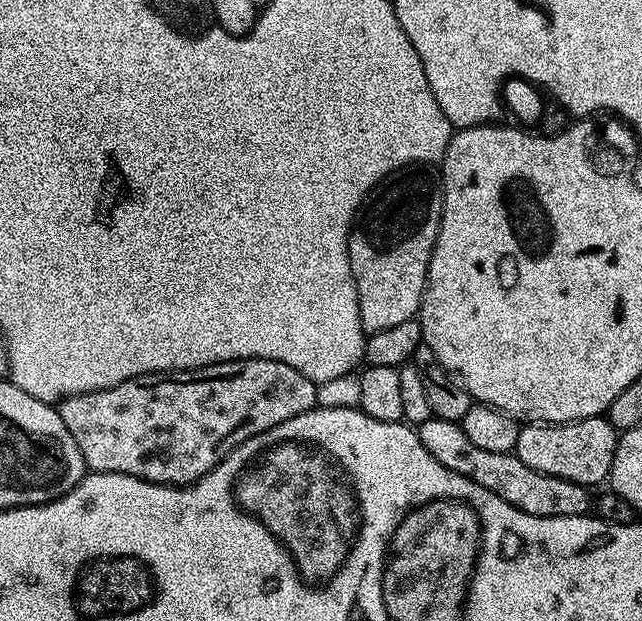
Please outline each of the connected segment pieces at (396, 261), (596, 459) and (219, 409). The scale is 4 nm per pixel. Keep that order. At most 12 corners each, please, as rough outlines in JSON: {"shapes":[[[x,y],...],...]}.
{"shapes":[[[405,166],[348,237],[365,333],[419,313],[444,185]],[[604,416],[528,422],[514,455],[585,486],[612,475],[617,429]],[[277,360],[154,372],[58,411],[92,472],[191,486],[317,407]]]}

